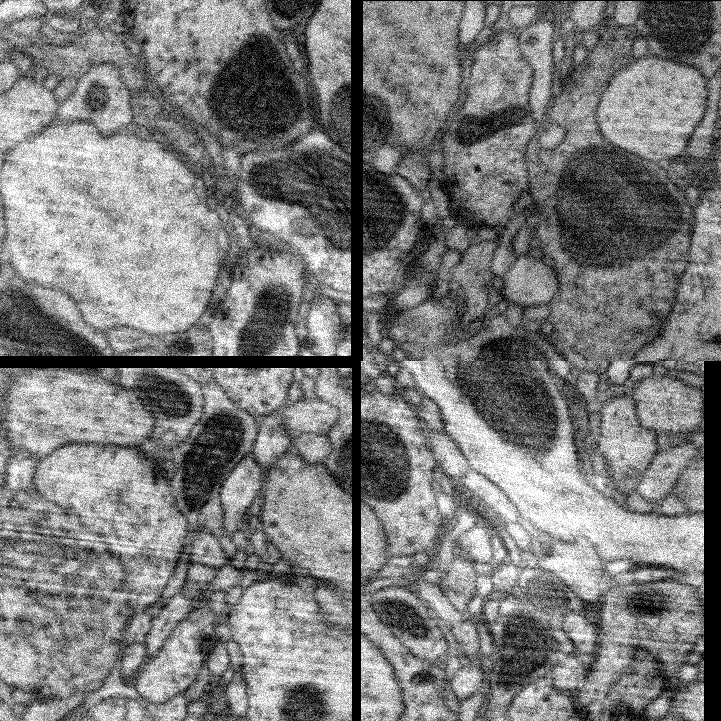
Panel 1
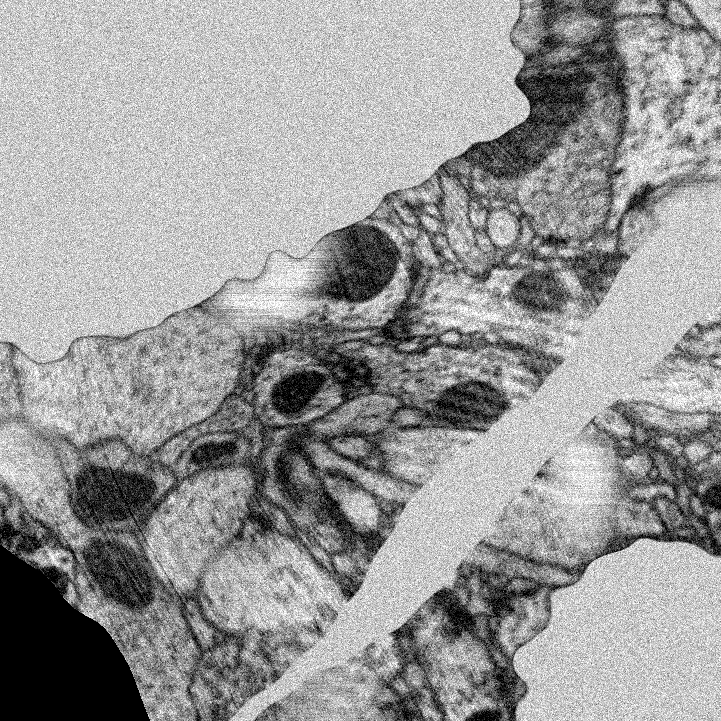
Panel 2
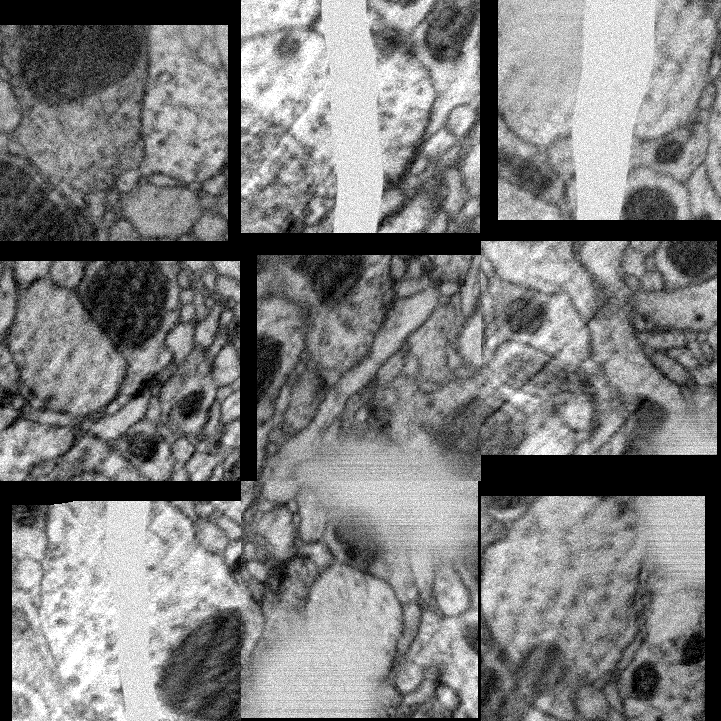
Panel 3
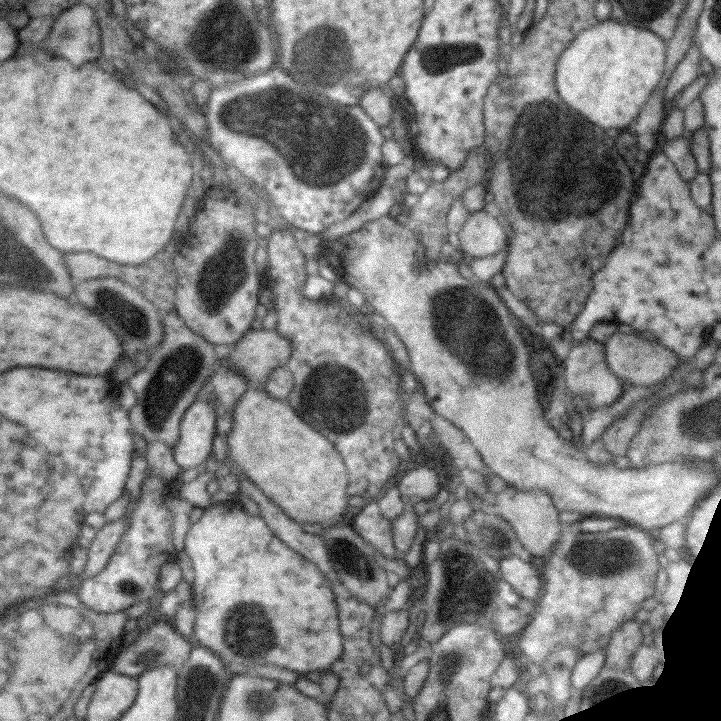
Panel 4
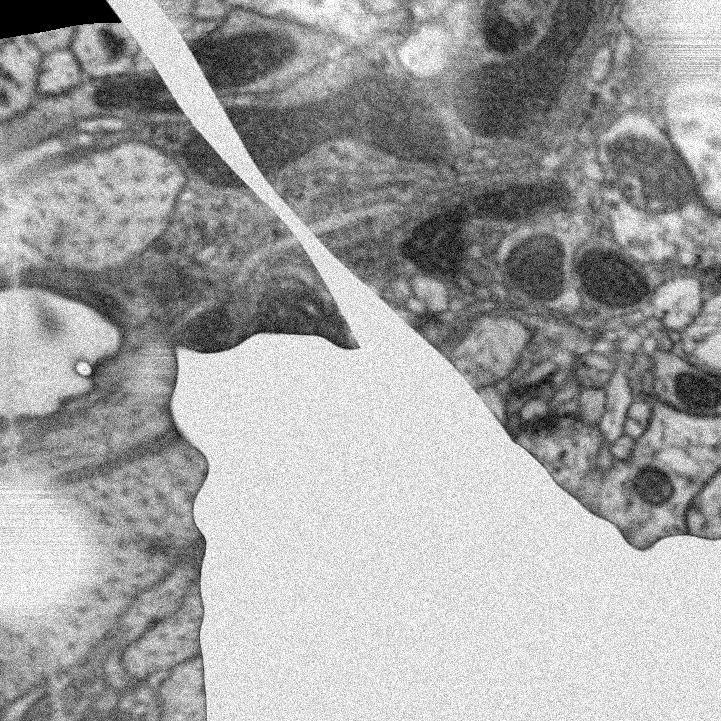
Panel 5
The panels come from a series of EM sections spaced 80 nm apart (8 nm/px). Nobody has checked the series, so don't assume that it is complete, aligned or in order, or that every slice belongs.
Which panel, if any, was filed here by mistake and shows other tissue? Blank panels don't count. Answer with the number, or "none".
5

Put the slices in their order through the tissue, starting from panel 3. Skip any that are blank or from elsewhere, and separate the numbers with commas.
3, 1, 4, 2

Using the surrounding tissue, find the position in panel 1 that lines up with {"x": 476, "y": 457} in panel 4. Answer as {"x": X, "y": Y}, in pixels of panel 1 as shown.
{"x": 521, "y": 514}

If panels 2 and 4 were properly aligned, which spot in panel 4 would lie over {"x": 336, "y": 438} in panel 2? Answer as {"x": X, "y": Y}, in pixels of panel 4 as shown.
{"x": 224, "y": 381}

